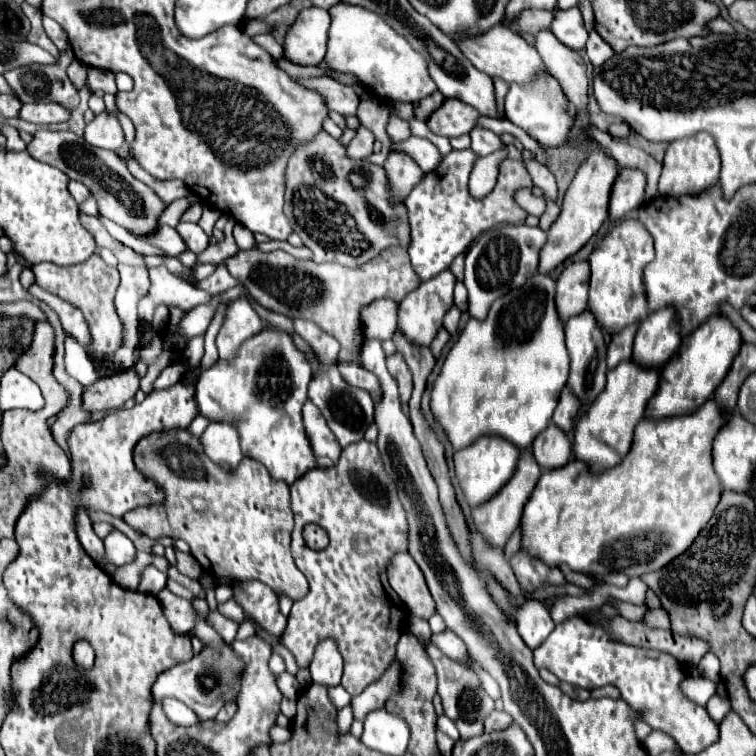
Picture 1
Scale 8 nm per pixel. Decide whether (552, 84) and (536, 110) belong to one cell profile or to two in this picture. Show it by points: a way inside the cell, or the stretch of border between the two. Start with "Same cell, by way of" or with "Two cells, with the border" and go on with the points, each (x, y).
Same cell, by way of (546, 97)

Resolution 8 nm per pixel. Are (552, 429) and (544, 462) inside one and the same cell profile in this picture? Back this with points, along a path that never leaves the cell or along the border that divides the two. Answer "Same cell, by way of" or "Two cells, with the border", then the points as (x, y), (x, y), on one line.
Same cell, by way of (548, 448)

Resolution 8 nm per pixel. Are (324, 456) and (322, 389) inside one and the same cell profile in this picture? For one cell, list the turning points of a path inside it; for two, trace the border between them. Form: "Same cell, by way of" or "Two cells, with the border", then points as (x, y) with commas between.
Two cells, with the border (308, 399), (319, 408), (324, 419), (327, 421), (327, 426), (336, 436), (342, 449)

